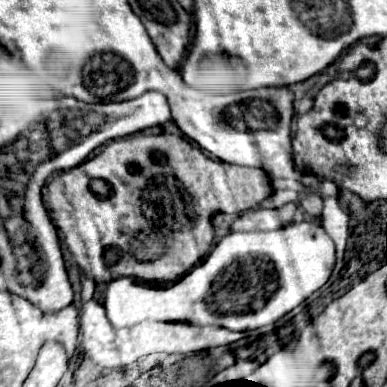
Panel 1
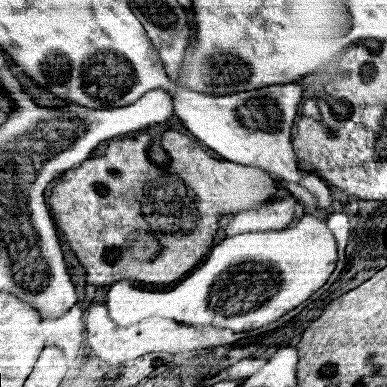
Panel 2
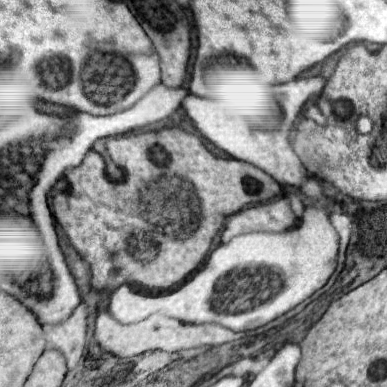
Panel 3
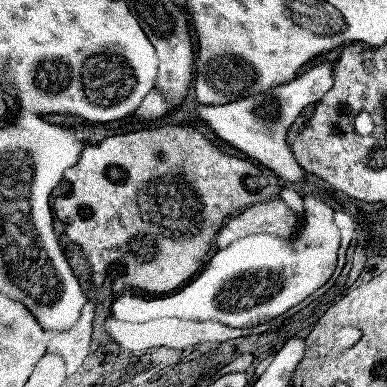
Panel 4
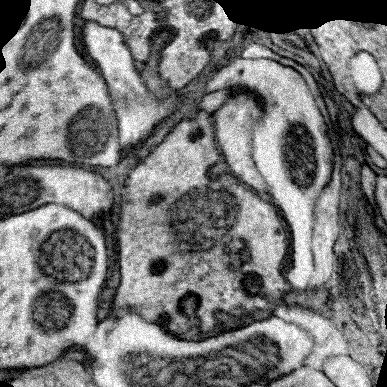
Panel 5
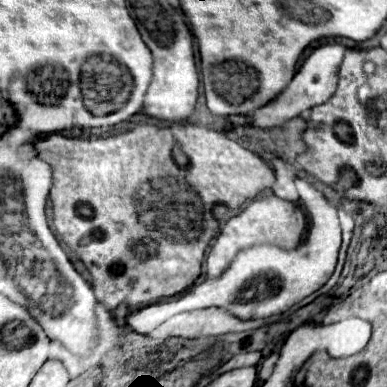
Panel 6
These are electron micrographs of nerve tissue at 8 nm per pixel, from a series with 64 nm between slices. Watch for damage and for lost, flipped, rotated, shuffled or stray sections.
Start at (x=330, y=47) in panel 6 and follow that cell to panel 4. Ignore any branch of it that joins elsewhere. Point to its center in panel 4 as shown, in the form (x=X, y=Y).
(x=252, y=126)

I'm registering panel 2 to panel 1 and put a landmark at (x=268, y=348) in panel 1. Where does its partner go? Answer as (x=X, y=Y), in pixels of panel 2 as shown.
(x=268, y=348)

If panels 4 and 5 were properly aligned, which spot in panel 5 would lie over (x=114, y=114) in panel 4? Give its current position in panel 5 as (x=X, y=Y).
(x=99, y=255)

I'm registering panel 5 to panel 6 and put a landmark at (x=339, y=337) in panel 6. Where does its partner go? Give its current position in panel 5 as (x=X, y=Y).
(x=364, y=80)

